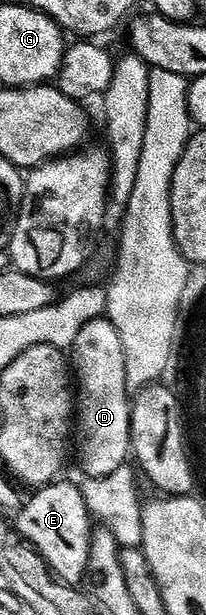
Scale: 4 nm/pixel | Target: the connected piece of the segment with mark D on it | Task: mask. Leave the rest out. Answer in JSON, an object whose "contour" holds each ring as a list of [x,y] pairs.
{"contour":[[[106,317],[88,321],[88,325],[76,333],[72,354],[72,375],[76,380],[76,435],[82,438],[83,476],[108,477],[108,473],[116,473],[116,469],[127,466],[126,457],[128,459],[132,453],[132,397],[128,392],[126,358],[118,330]]]}

